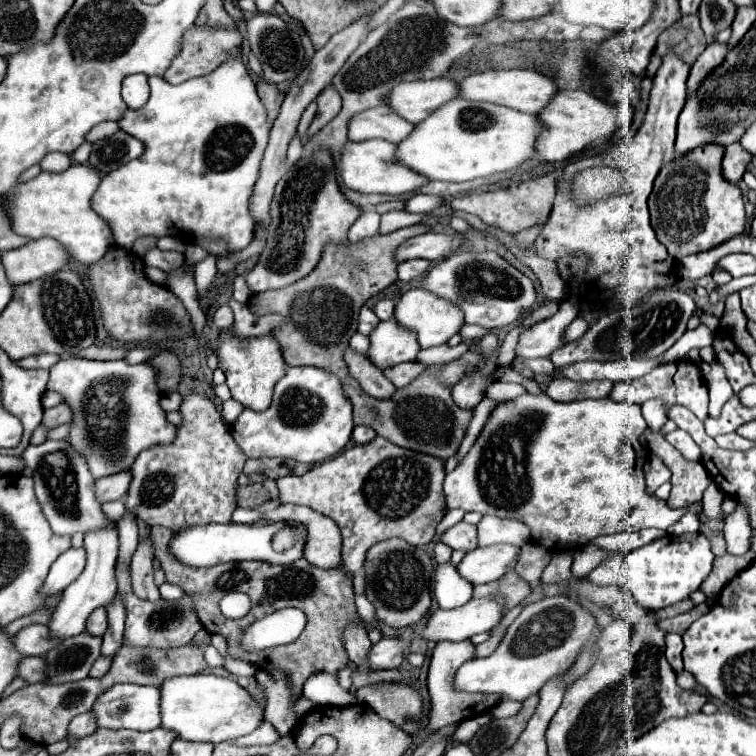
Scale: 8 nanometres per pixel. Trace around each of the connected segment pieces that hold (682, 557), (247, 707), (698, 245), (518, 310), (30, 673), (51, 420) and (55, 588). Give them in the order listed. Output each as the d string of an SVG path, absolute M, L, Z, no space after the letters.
M702 533L666 535L640 547L638 551L630 551L624 557L616 581L618 585L630 587L632 595L638 599L640 605L656 611L684 601L690 597L692 591L698 591L698 587L710 575L712 563L714 553L710 551L710 541Z
M212 673L186 675L164 681L162 691L162 727L178 733L186 741L208 741L222 743L234 741L242 735L252 733L264 721L264 703L252 697L230 677L218 677Z
M700 145L674 163L666 163L654 181L654 189L648 197L652 227L656 231L656 239L674 259L718 247L746 229L740 187L722 179L722 155L722 145Z
M460 251L434 265L422 279L420 289L448 299L462 309L466 323L486 329L508 327L516 323L524 313L534 309L536 301L534 283L516 267L512 267L506 259L502 259L496 251Z
M24 657L18 667L18 677L26 679L28 683L38 683L46 679L46 671L48 667L44 657Z
M60 403L58 407L44 411L42 425L44 425L44 427L48 427L48 429L54 429L54 427L58 427L58 425L68 423L70 419L72 419L72 413L70 413L68 405L66 405L66 403Z
M68 549L62 553L54 565L50 567L50 573L42 585L42 595L56 595L64 591L80 573L86 563L86 553L84 549Z

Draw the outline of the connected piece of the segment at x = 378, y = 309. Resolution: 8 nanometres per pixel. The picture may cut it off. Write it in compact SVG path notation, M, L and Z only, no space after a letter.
M382 299L374 305L374 313L378 315L380 321L386 321L386 319L392 319L394 315L394 301L392 299Z

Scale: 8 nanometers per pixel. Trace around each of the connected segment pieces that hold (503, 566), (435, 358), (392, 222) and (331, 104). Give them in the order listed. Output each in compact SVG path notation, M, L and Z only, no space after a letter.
M490 545L478 547L464 555L458 565L458 573L472 585L482 585L500 579L504 573L512 571L518 563L520 549L514 545Z
M460 343L456 347L448 347L448 345L438 345L438 347L428 347L428 349L420 349L418 353L418 363L422 363L424 367L430 365L442 365L442 363L450 363L454 359L458 359L460 355L464 355L470 349L470 343Z
M389 211L381 215L379 233L388 234L400 228L408 227L417 223L424 223L428 219L427 214L414 214L407 211Z
M332 85L326 87L326 89L318 95L316 103L318 103L318 113L316 113L312 125L310 125L308 133L306 133L306 141L312 139L312 135L318 133L326 123L330 123L330 121L340 113L340 107L342 107L340 93L338 93Z

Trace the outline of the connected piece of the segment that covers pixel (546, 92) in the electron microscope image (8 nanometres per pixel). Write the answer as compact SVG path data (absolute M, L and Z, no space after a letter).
M510 69L510 71L484 71L484 73L474 73L470 77L466 77L460 83L460 95L462 99L470 99L470 101L490 101L496 105L504 105L504 107L512 107L524 113L540 113L552 99L552 95L558 93L556 83L532 69Z

